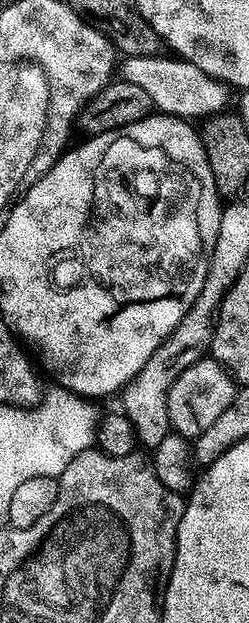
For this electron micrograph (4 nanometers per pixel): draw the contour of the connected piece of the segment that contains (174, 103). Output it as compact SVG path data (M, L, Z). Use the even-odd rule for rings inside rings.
M129 56L119 68L120 77L135 86L142 87L151 98L154 109L162 115L178 116L181 119L199 120L222 111L225 107L226 87L220 81L203 74L193 63L178 56Z

